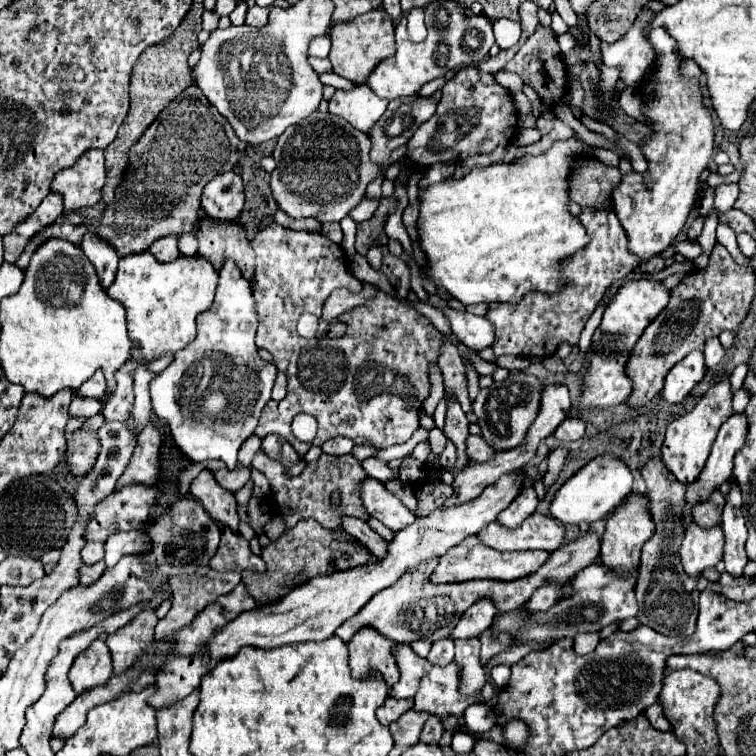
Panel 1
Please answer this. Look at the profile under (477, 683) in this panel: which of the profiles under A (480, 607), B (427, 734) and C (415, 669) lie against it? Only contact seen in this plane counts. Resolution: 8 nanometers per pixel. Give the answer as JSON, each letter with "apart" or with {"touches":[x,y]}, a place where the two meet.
{"A":{"touches":[466,638]},"B":"apart","C":"apart"}

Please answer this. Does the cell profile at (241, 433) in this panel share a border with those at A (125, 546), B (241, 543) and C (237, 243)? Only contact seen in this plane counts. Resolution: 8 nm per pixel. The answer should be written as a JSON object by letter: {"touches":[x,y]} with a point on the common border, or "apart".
{"A":"apart","B":"apart","C":{"touches":[238,266]}}

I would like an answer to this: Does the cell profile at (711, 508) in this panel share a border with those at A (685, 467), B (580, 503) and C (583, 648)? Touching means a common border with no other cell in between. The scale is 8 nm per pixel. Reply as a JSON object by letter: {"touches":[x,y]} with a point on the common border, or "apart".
{"A":"apart","B":"apart","C":"apart"}

